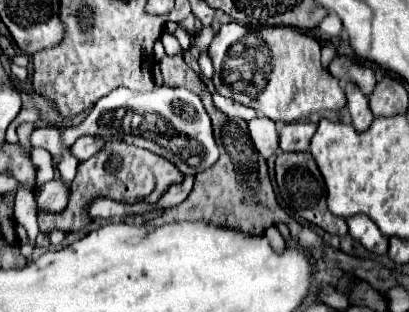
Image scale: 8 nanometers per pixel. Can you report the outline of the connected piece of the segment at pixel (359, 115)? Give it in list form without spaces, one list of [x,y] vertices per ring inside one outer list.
[[[346,84],[344,88],[346,98],[348,98],[348,110],[352,116],[352,124],[356,128],[356,132],[366,132],[374,120],[374,114],[368,108],[368,98],[360,92],[360,88],[356,84]]]

